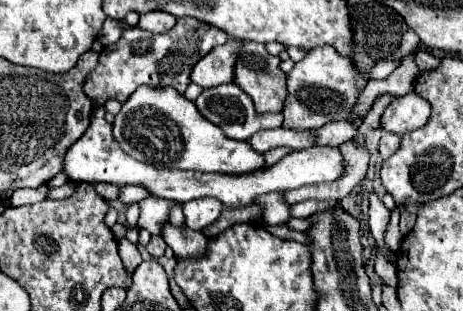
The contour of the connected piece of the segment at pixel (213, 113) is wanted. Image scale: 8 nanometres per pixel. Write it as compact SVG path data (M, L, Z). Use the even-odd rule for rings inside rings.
M228 82L228 84L222 84L222 86L216 86L216 88L208 88L208 90L202 90L202 94L196 98L196 106L200 110L200 114L214 122L216 126L220 126L224 130L224 134L228 138L234 138L234 140L248 140L252 134L260 132L260 130L272 130L272 128L280 128L284 116L282 114L264 114L264 116L258 116L254 112L254 102L250 100L248 94L244 94L238 84L234 82Z

